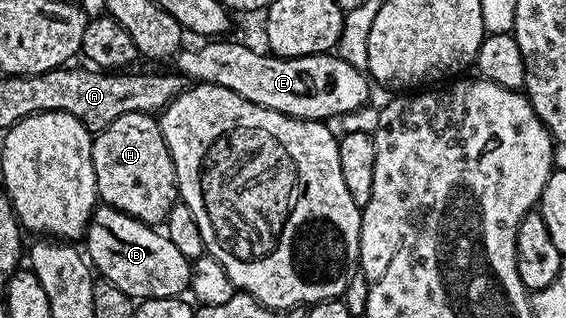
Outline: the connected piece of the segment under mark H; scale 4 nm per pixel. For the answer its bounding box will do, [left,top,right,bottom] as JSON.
[93,113,178,225]

